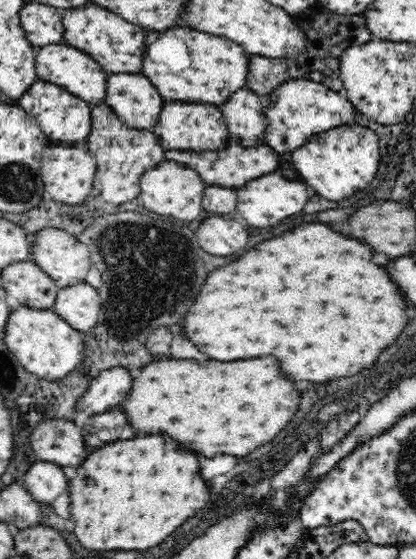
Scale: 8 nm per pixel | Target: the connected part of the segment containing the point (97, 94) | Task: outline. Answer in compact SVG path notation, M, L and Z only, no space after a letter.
M48 44L44 48L39 47L36 54L36 72L38 78L46 80L46 82L54 82L62 88L66 88L68 92L72 92L74 96L80 96L88 102L98 102L104 100L106 96L106 72L102 68L98 68L98 62L90 60L90 56L86 56L84 52L78 52L76 48L64 46L64 44Z

